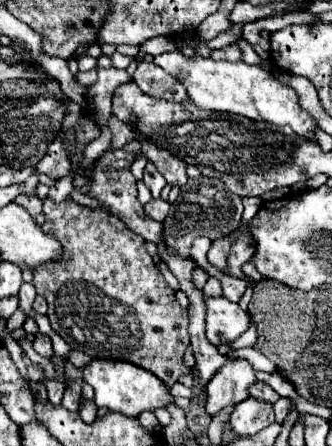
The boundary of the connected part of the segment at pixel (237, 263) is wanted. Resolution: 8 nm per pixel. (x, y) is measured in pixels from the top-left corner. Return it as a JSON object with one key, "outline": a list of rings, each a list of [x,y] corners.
{"outline":[[[242,236],[238,242],[232,247],[228,255],[228,270],[225,274],[228,276],[236,276],[241,279],[245,278],[245,274],[241,270],[242,265],[247,262],[254,253],[253,240],[250,236]]]}

